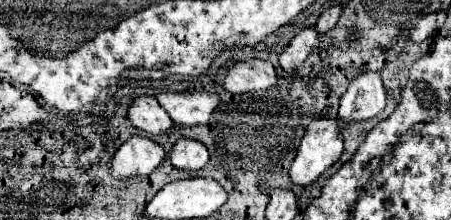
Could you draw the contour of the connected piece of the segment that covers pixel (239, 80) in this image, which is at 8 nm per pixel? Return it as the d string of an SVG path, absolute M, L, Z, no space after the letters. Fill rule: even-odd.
M248 59L232 65L224 79L224 89L230 93L246 93L268 89L276 83L276 69L270 61Z

